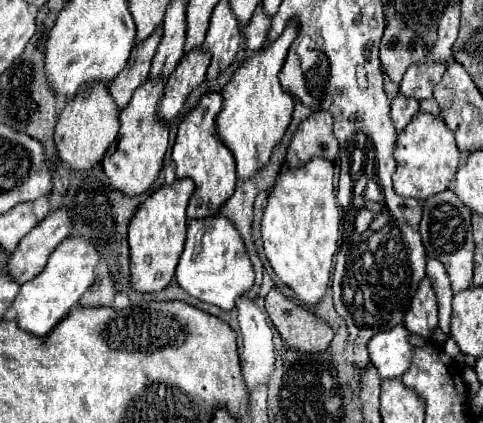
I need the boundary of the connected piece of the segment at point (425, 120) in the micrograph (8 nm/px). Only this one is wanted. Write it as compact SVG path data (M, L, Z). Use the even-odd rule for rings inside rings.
M418 112L408 124L408 128L396 140L396 172L392 176L394 192L402 198L416 198L416 200L436 196L444 192L454 180L458 160L460 152L454 140L454 132L442 122L440 116Z

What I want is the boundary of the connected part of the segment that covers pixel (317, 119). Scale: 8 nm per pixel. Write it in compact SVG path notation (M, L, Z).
M314 112L296 130L288 154L288 168L300 168L312 158L328 158L330 162L338 156L338 142L332 134L332 116L328 112Z

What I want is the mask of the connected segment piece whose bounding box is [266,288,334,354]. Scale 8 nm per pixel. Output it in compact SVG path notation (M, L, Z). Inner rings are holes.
M276 288L266 296L266 312L288 348L310 354L322 352L334 336L326 322L282 296Z

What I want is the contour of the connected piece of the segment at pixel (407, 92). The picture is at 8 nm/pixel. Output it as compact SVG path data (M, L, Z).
M428 58L420 64L414 64L412 68L408 68L400 84L400 94L404 94L406 98L414 98L414 100L432 98L432 88L440 82L444 70L446 70L446 62L432 64Z

